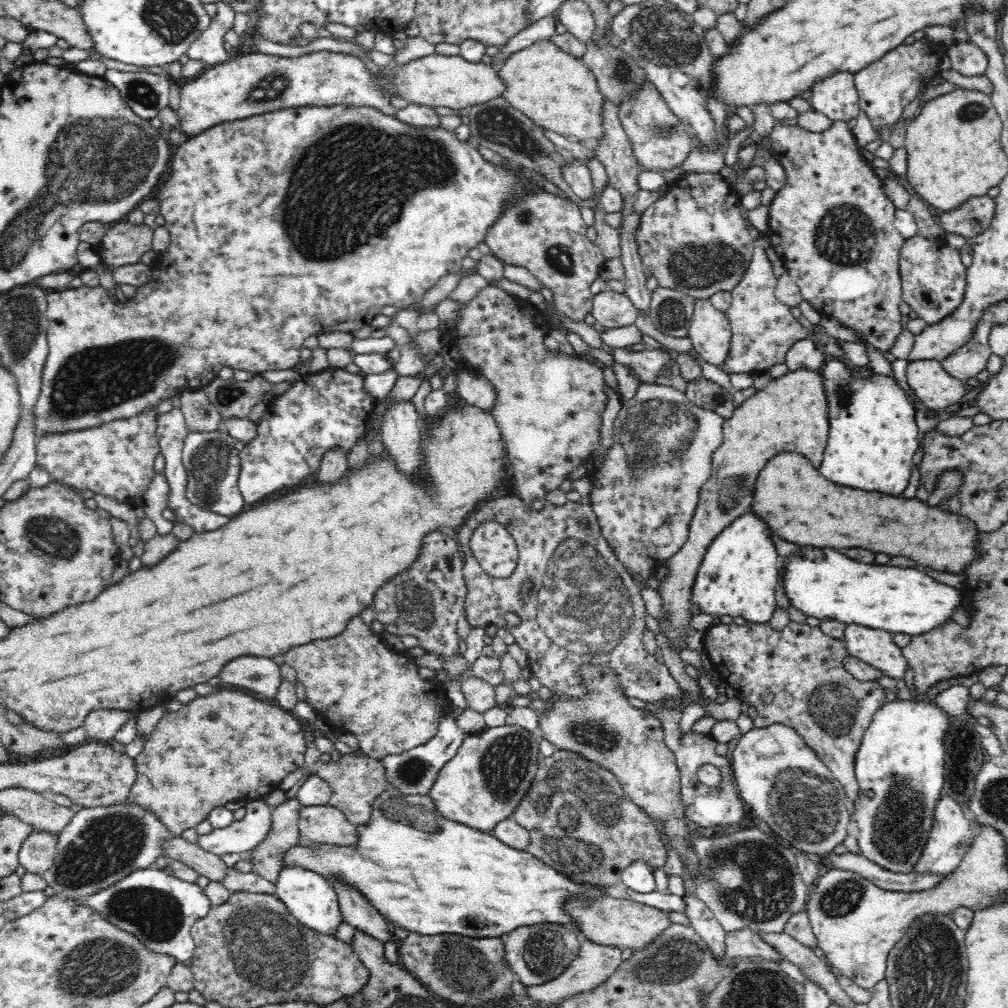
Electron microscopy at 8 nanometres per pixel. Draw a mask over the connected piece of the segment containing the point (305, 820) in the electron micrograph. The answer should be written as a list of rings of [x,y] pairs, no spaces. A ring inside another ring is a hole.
[[[331,805],[300,807],[299,843],[356,846],[358,831],[341,810]]]

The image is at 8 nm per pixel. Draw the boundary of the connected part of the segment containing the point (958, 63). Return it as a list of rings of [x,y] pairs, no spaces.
[[[954,42],[946,50],[951,60],[951,68],[964,76],[985,74],[988,55],[974,42]]]

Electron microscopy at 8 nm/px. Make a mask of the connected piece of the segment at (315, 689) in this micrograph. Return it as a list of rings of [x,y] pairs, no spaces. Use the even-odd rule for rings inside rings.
[[[360,616],[350,618],[350,622],[346,624],[346,630],[338,636],[318,639],[305,645],[292,647],[284,654],[284,657],[285,663],[296,671],[297,680],[306,689],[307,702],[310,703],[310,706],[317,713],[318,717],[323,718],[334,730],[339,730],[340,726],[344,723],[347,724],[347,728],[350,730],[349,733],[358,739],[359,748],[363,754],[374,759],[381,759],[383,756],[388,756],[389,754],[400,754],[401,752],[412,750],[412,748],[416,748],[416,746],[420,746],[421,744],[426,744],[426,742],[430,741],[438,733],[439,719],[443,712],[450,712],[452,707],[449,700],[445,697],[445,694],[438,692],[438,686],[436,684],[420,678],[419,667],[406,651],[394,652],[392,648],[386,647],[381,642],[380,635],[372,632],[370,626]]]

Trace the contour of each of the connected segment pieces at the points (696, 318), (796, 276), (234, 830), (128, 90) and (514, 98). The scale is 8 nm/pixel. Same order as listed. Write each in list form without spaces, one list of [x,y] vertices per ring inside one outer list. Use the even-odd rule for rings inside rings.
[[[696,299],[687,337],[710,366],[722,369],[731,345],[731,327],[724,313],[709,300]]]
[[[777,120],[769,137],[772,142],[773,156],[784,167],[787,177],[784,188],[777,192],[774,200],[772,200],[772,204],[769,206],[770,223],[768,223],[769,230],[766,232],[769,244],[776,250],[788,274],[794,279],[794,282],[800,289],[803,300],[809,302],[822,317],[836,318],[840,323],[860,333],[867,344],[888,353],[903,330],[901,312],[899,310],[900,303],[903,300],[902,279],[900,278],[898,264],[900,250],[905,244],[905,239],[894,226],[896,209],[892,201],[888,200],[888,197],[884,195],[884,182],[872,170],[873,166],[864,159],[862,148],[856,143],[852,130],[844,121],[833,121],[830,128],[827,128],[824,132],[808,132],[808,130],[804,130],[804,128],[798,125],[781,125],[781,121]]]
[[[264,799],[248,802],[245,809],[243,819],[221,829],[212,829],[209,834],[198,835],[197,845],[219,857],[226,852],[246,855],[254,850],[270,830],[273,810]]]
[[[107,69],[104,78],[116,87],[124,102],[140,117],[146,120],[156,118],[162,108],[170,102],[172,78],[147,71],[124,72]]]
[[[538,40],[512,53],[499,66],[498,77],[506,83],[502,98],[538,126],[584,145],[597,146],[606,134],[602,117],[605,96],[598,88],[594,73],[583,59],[560,50],[551,40]]]

